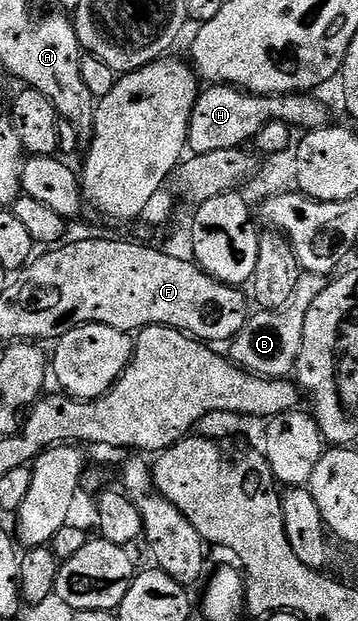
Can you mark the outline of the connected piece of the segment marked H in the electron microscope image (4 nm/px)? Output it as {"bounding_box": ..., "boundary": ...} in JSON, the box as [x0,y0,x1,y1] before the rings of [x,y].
{"bounding_box":[188,84,332,154],"boundary":[[[210,84],[199,93],[192,108],[192,120],[188,128],[188,146],[194,154],[216,152],[217,150],[236,150],[245,147],[272,120],[287,122],[299,131],[318,130],[331,121],[332,114],[325,103],[309,93],[271,96],[251,94],[237,86]]]}

